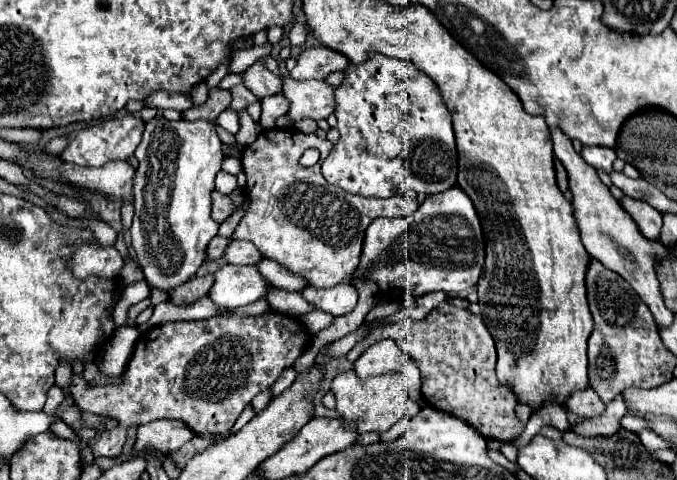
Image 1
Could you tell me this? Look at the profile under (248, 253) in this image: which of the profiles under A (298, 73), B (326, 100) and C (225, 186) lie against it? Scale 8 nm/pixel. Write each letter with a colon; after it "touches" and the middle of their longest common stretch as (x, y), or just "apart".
A: apart
B: apart
C: apart

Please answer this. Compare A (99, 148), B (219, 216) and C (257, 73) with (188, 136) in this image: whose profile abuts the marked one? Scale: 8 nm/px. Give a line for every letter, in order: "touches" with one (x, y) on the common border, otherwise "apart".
A: touches (141, 139)
B: touches (211, 209)
C: apart

